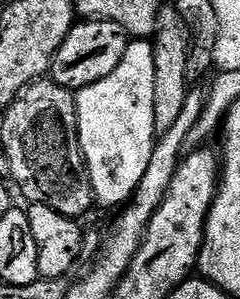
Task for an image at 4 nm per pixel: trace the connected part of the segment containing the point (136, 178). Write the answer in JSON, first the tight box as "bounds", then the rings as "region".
{"bounds":[75,38,157,209],"region":[[[135,38],[130,41],[113,74],[109,78],[101,78],[101,82],[93,82],[93,86],[85,86],[75,92],[77,106],[77,126],[81,150],[85,154],[87,173],[95,191],[96,201],[107,208],[118,209],[126,205],[135,195],[141,178],[145,178],[145,170],[149,170],[149,158],[153,158],[153,150],[157,133],[153,118],[153,50],[154,43],[147,38]]]}

